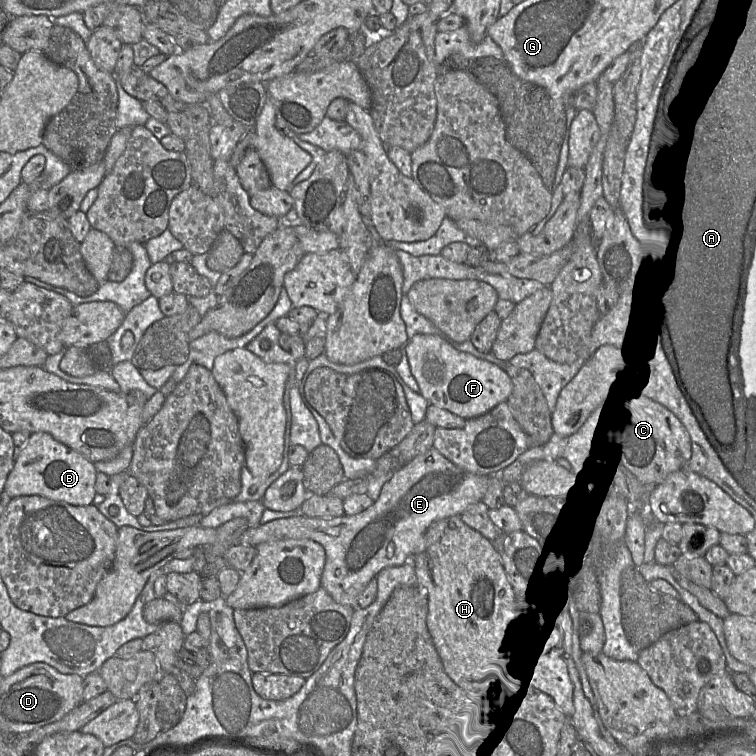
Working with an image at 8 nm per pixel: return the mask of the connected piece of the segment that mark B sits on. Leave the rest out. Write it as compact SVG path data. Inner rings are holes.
M47 432L31 433L9 473L4 491L11 497L38 495L75 506L93 503L97 470L79 452L57 441Z

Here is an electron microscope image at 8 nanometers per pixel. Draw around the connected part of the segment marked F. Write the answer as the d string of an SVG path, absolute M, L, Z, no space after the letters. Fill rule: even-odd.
M417 334L407 344L411 372L420 393L430 402L464 419L471 419L507 401L513 390L511 377L498 365L459 351L438 335Z

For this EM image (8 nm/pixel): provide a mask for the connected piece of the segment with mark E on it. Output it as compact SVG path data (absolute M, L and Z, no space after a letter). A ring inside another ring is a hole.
M431 447L396 471L382 487L378 499L364 511L333 518L295 515L271 520L256 527L247 528L239 538L239 543L256 547L262 542L284 539L310 539L318 542L325 550L321 587L337 603L358 607L357 600L360 593L380 570L410 561L422 546L423 536L432 523L442 518L459 516L469 505L482 501L490 483L491 476L469 473L444 457L436 448Z

